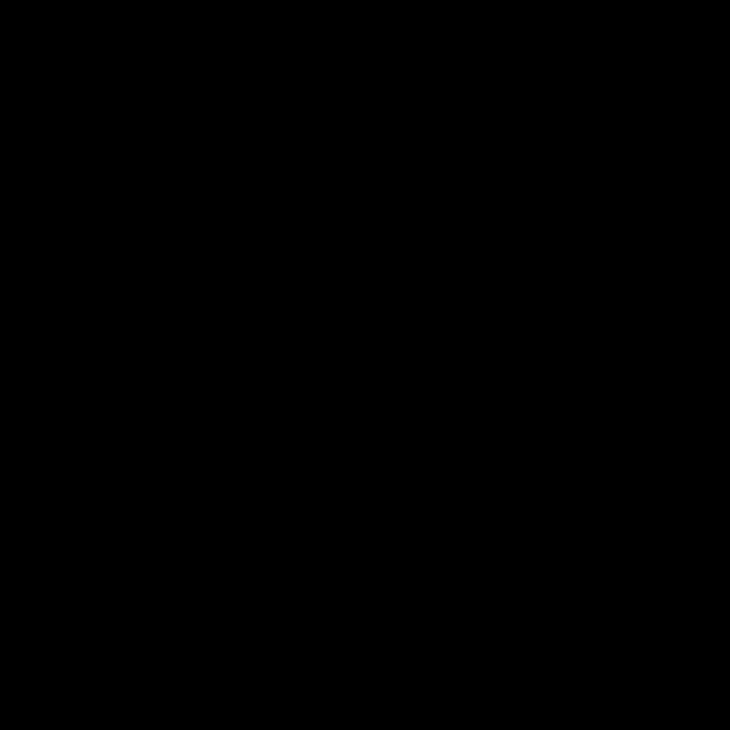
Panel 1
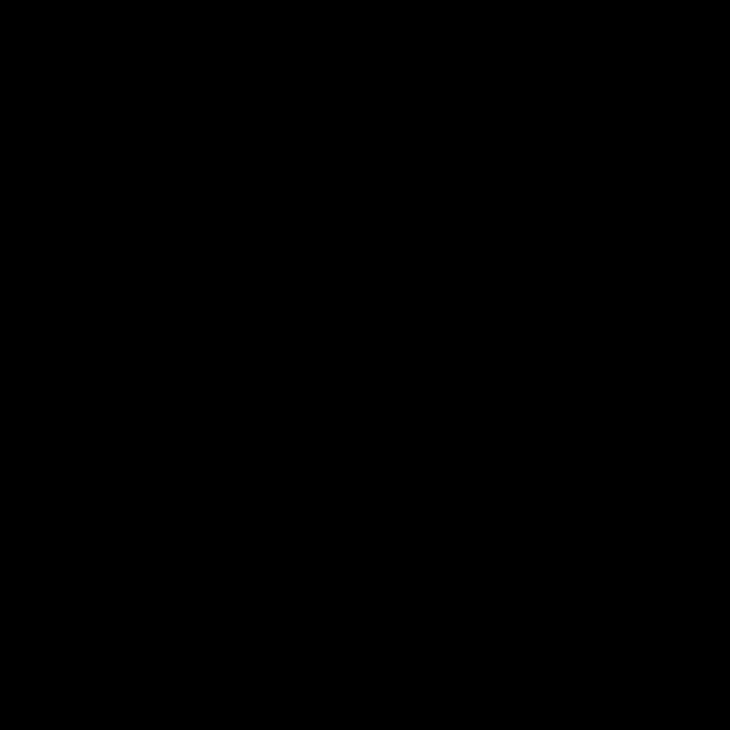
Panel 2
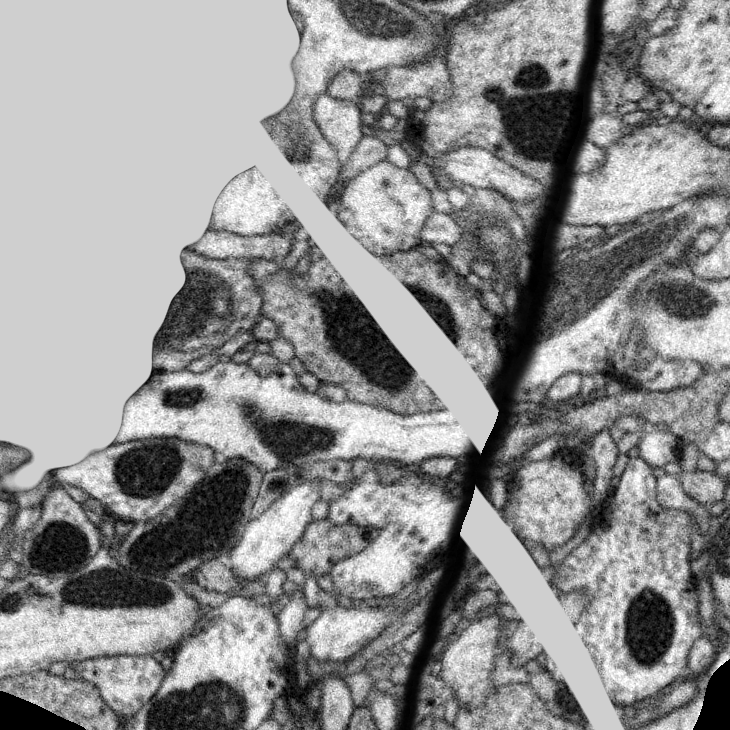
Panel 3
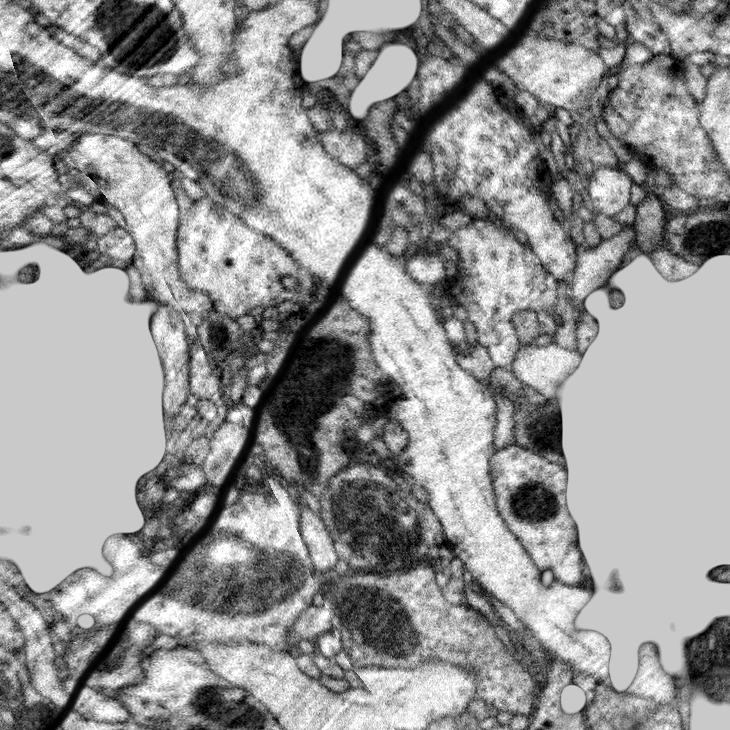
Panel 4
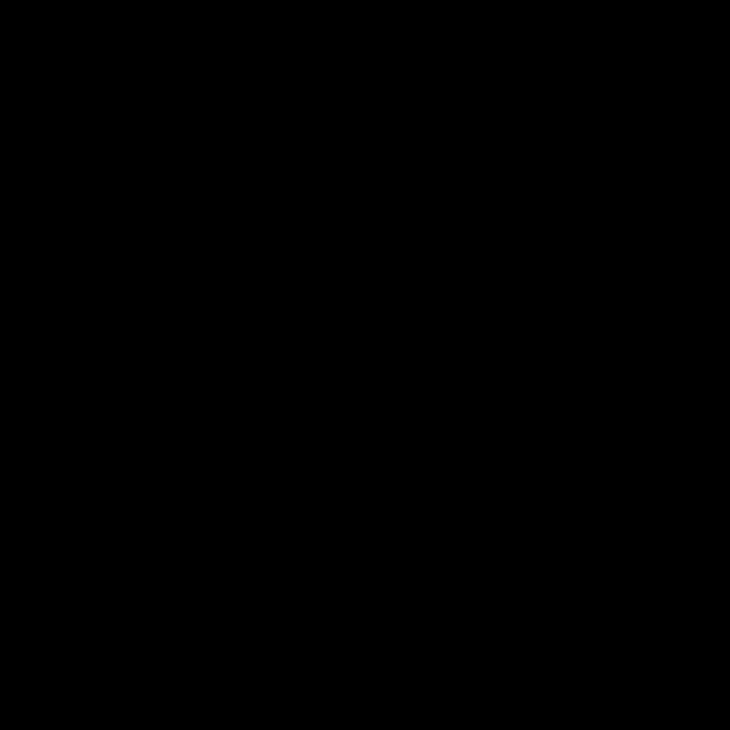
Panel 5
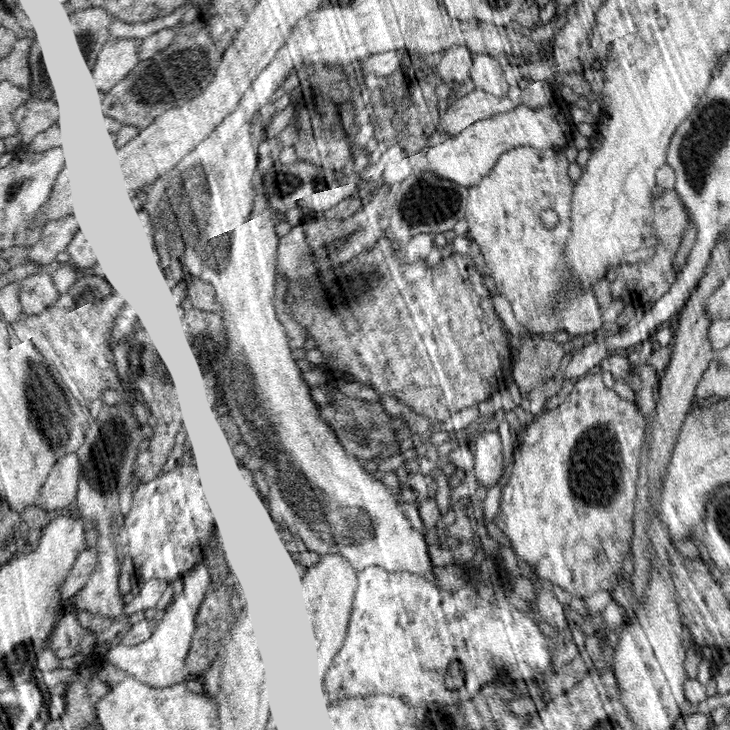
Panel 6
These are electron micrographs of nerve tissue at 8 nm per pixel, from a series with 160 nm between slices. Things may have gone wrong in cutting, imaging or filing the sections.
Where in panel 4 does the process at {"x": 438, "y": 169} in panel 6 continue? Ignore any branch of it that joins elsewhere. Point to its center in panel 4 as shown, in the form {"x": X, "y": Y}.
{"x": 141, "y": 190}

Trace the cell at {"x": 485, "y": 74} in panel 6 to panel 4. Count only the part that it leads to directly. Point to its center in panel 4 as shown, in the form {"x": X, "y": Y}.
{"x": 120, "y": 244}

